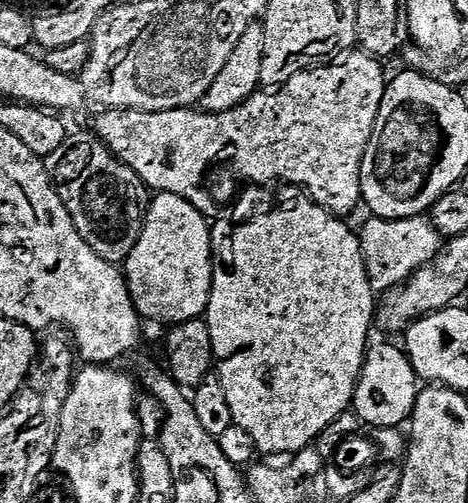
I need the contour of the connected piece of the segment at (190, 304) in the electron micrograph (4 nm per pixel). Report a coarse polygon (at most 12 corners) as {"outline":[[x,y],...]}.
{"outline":[[156,193],[122,265],[136,312],[203,318],[209,218]]}

